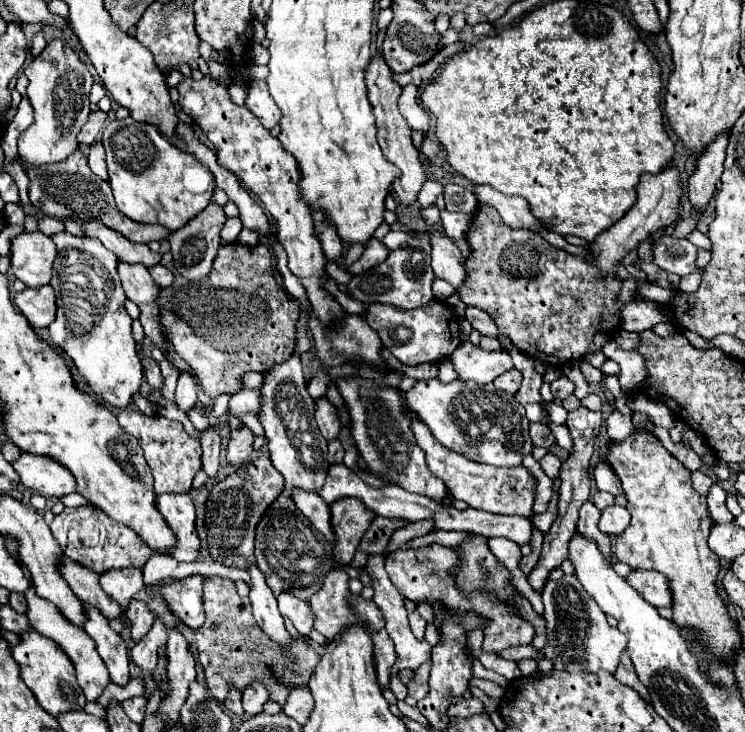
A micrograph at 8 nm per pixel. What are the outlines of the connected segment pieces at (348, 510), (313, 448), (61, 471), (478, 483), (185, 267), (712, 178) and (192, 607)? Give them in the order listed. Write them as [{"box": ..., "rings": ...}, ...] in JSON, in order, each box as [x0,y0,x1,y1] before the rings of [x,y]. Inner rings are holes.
[{"box":[331,497,377,563],"rings":[[[345,497],[331,505],[331,525],[337,535],[333,555],[337,561],[351,563],[363,533],[369,529],[375,517],[377,515],[369,513],[369,509],[365,509],[365,503],[357,501],[355,497]]]},{"box":[261,353,329,491],"rings":[[[297,353],[289,359],[289,363],[275,365],[273,369],[263,372],[265,385],[263,391],[263,407],[261,407],[261,425],[265,429],[265,437],[269,441],[269,453],[273,467],[285,477],[285,491],[305,489],[319,491],[325,483],[329,461],[327,461],[327,441],[321,437],[315,423],[315,403],[307,393],[305,373],[301,365],[301,357]]]},{"box":[13,453,77,497],"rings":[[[23,453],[13,467],[19,473],[21,483],[39,495],[63,497],[77,491],[73,473],[65,471],[65,467],[59,461],[53,461],[53,457]]]},{"box":[405,407,537,517],"rings":[[[405,407],[405,415],[411,421],[411,433],[415,435],[417,445],[425,451],[429,471],[447,485],[453,499],[461,499],[469,507],[483,509],[483,511],[489,511],[489,513],[523,515],[523,517],[533,515],[531,507],[533,507],[537,479],[531,471],[527,471],[525,467],[513,467],[513,469],[503,467],[503,469],[499,469],[499,467],[469,461],[467,457],[461,457],[459,453],[453,453],[453,451],[445,449],[443,445],[437,445],[437,439],[433,437],[433,433],[429,433],[429,429],[425,429],[425,425],[421,425],[417,421],[417,415],[413,411],[409,411],[409,407]]]},{"box":[169,203,225,281],"rings":[[[209,203],[199,215],[195,215],[185,227],[173,231],[169,235],[169,243],[171,243],[171,253],[173,253],[173,261],[175,261],[175,269],[189,281],[201,279],[211,271],[213,259],[217,255],[217,249],[221,245],[221,229],[225,225],[225,211],[221,205],[217,203]]]},{"box":[689,133,729,211],"rings":[[[719,133],[705,153],[697,161],[697,171],[689,179],[689,199],[691,205],[695,205],[699,211],[709,203],[709,199],[715,193],[715,185],[723,173],[723,161],[725,161],[725,149],[729,143],[729,133]]]},{"box":[161,575,205,629],"rings":[[[191,575],[185,579],[175,579],[169,585],[161,587],[161,597],[167,601],[169,609],[187,623],[189,627],[197,629],[205,621],[203,601],[201,601],[201,589],[203,589],[205,577],[203,575]]]}]

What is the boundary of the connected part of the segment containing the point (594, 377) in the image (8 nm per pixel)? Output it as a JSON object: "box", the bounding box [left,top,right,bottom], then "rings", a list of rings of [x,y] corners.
{"box":[581,361,603,385],"rings":[[[583,361],[581,363],[581,373],[585,375],[585,379],[589,381],[589,383],[593,383],[593,385],[599,385],[601,383],[601,379],[603,379],[603,373],[599,371],[599,369],[595,369],[593,365],[589,365],[587,361]]]}

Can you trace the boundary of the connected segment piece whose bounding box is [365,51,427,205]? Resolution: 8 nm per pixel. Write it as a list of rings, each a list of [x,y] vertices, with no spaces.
[[[377,51],[371,57],[371,61],[369,61],[367,69],[365,69],[365,85],[367,85],[369,103],[373,107],[373,115],[377,119],[377,141],[379,141],[379,145],[383,149],[383,155],[389,161],[393,161],[401,169],[401,173],[403,173],[403,177],[393,183],[393,191],[395,191],[399,203],[413,205],[417,201],[417,195],[419,195],[423,183],[427,181],[427,175],[425,175],[425,171],[421,167],[417,147],[411,141],[411,127],[407,125],[407,121],[401,117],[401,113],[397,109],[397,97],[401,95],[401,85],[393,79],[393,75],[395,73],[385,63],[381,51]]]

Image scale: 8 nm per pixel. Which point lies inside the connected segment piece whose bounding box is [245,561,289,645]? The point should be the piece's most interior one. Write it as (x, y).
(265, 610)

